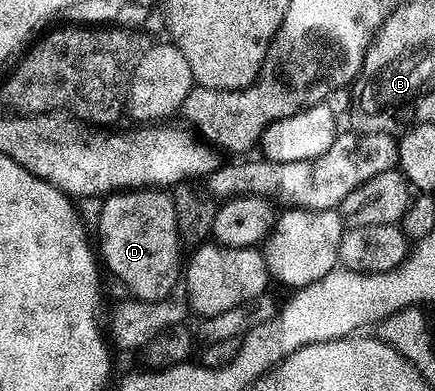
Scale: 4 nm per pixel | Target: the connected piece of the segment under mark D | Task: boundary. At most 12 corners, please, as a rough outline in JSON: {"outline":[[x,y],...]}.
{"outline":[[113,191],[96,229],[102,265],[138,301],[182,277],[171,192]]}

